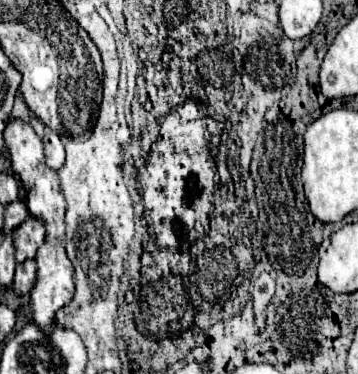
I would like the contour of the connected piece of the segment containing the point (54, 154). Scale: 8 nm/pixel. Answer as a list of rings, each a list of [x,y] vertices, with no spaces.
[[[48,132],[48,134],[44,134],[42,142],[44,142],[46,164],[52,170],[58,170],[64,164],[64,144],[60,142],[60,136],[56,132]]]

